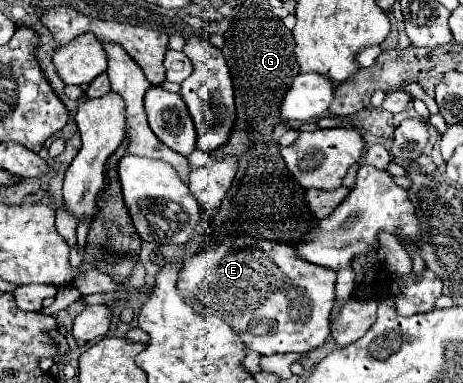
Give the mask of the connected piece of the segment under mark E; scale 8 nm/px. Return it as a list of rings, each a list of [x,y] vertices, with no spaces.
[[[214,236],[208,248],[198,250],[186,258],[178,288],[184,292],[186,302],[194,304],[194,310],[202,316],[212,314],[228,322],[238,334],[244,334],[244,342],[250,350],[260,354],[308,354],[322,346],[330,336],[330,310],[334,304],[336,274],[328,268],[318,268],[296,258],[294,248],[280,240],[266,240],[258,236]]]

